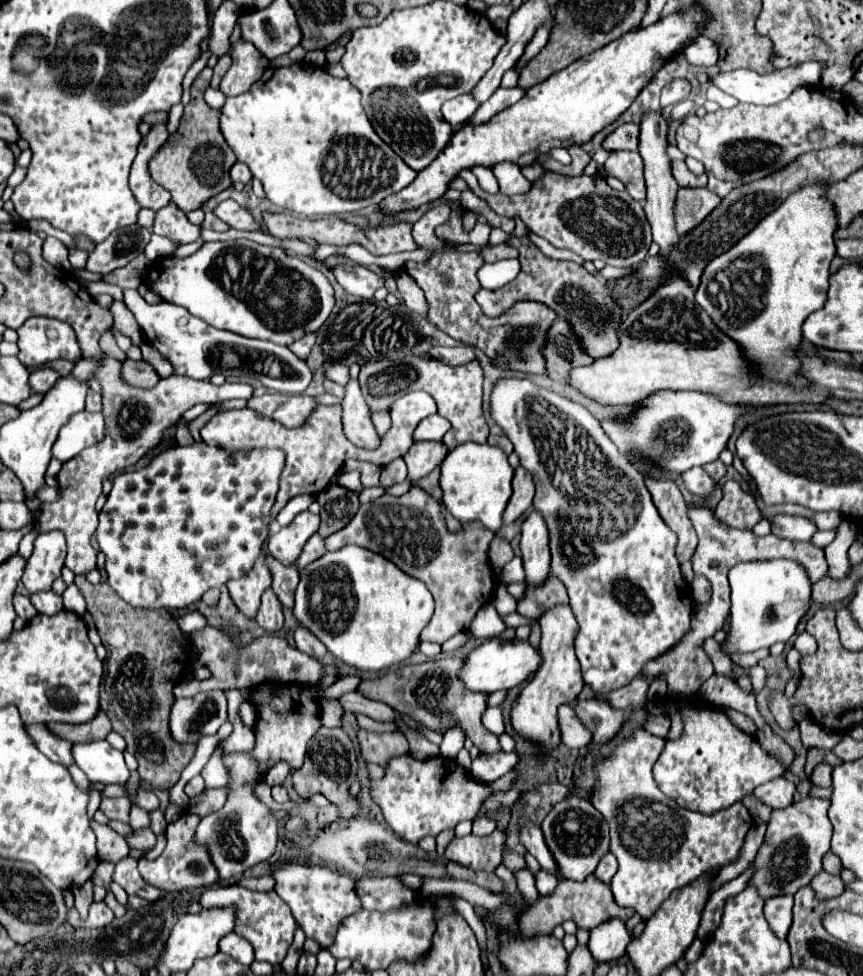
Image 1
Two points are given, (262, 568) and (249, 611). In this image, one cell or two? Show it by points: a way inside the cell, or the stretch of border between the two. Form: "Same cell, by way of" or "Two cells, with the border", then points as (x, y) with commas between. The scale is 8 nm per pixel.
Same cell, by way of (259, 587)

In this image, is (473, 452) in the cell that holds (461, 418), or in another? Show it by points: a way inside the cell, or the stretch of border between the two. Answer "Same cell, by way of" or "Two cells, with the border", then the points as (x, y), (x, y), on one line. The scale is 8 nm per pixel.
Two cells, with the border (449, 450), (454, 449), (454, 447), (457, 447), (458, 445), (463, 445), (464, 443), (474, 442), (484, 444), (487, 442)

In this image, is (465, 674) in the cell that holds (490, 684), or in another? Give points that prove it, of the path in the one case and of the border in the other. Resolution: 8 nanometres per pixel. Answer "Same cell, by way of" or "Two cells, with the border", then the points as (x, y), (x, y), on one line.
Same cell, by way of (480, 673)

